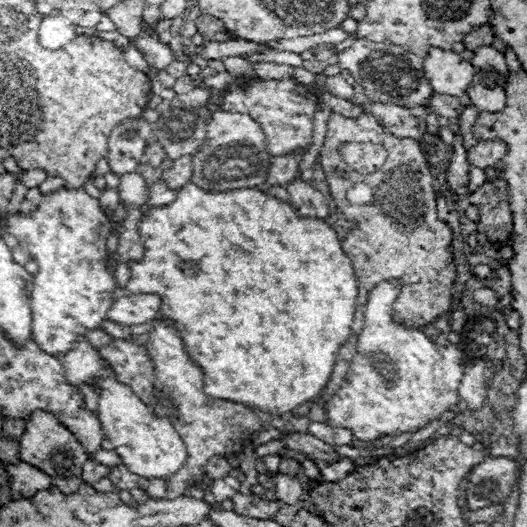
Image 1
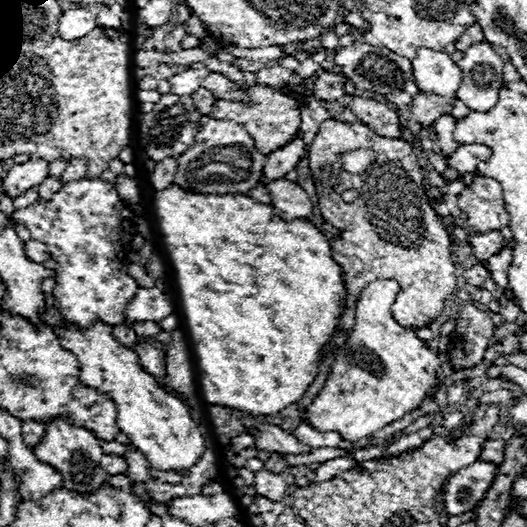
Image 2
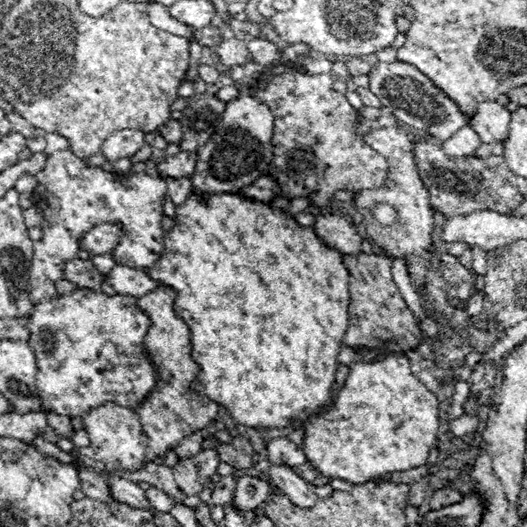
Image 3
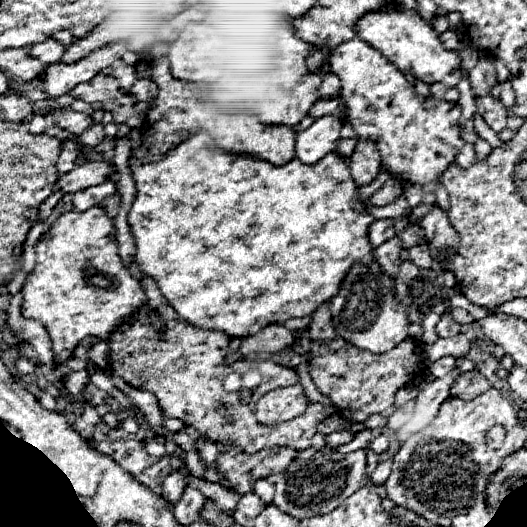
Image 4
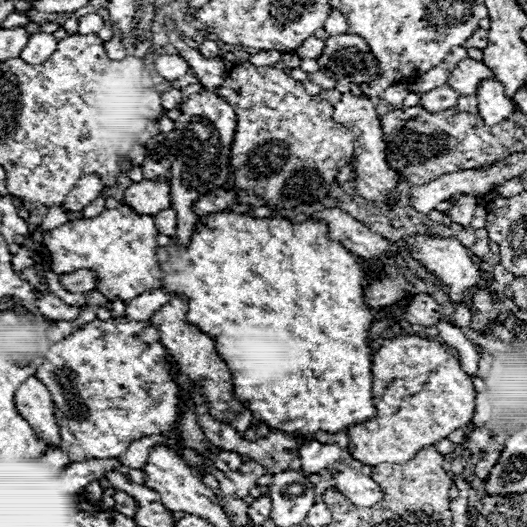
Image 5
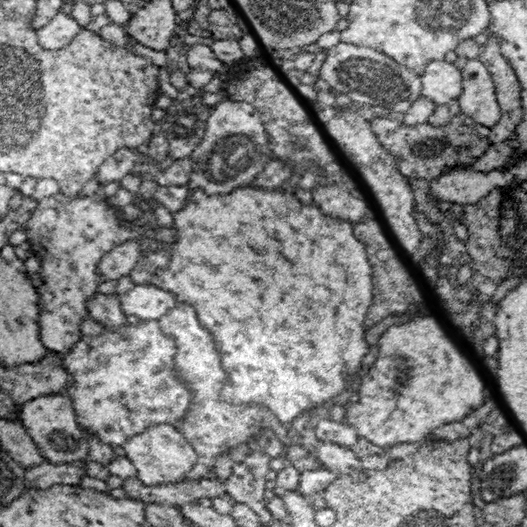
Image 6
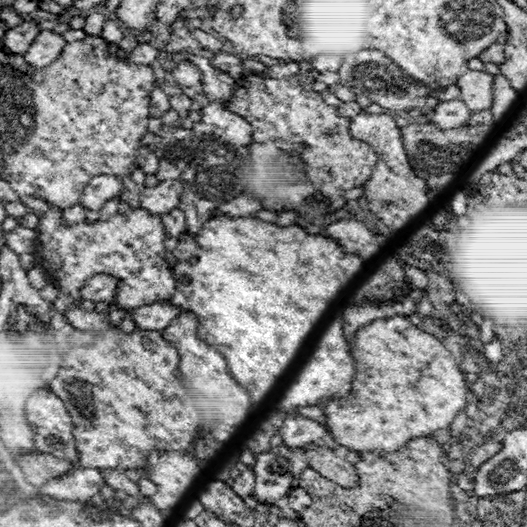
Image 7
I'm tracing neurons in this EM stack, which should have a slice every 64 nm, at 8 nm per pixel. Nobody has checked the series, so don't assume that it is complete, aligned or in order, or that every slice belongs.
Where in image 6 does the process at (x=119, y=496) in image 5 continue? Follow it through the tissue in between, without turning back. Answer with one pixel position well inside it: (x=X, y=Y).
(x=164, y=517)

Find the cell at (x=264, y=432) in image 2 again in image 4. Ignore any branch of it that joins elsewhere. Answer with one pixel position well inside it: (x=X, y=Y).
(x=88, y=174)

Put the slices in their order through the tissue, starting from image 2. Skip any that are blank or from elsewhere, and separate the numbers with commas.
2, 1, 4, 6, 3, 7, 5

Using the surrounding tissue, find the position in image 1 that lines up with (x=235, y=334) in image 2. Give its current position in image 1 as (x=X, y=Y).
(x=250, y=330)

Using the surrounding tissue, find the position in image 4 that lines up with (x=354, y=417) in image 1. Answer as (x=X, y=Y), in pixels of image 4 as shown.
(x=90, y=225)

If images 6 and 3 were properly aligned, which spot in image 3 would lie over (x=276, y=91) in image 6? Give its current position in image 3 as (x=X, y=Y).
(x=300, y=103)

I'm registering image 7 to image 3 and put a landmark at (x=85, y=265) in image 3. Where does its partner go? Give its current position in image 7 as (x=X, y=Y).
(x=101, y=314)

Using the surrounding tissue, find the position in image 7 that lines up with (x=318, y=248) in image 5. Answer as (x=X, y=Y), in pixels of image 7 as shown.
(x=336, y=263)

